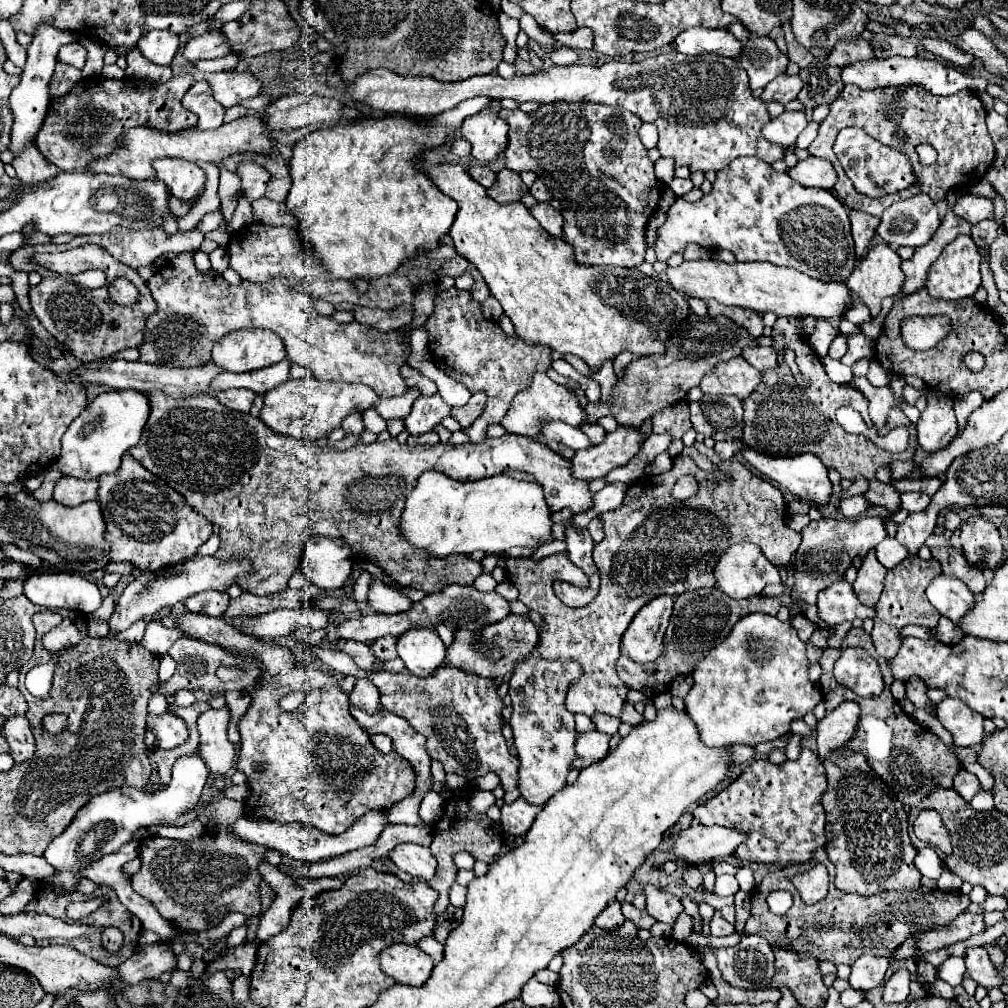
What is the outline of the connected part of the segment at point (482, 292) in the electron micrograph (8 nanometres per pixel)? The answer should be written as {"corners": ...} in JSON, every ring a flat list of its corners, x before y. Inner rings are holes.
{"corners":[[478,276,474,286,472,286,472,294,474,294,474,300,478,302,484,302,488,296,490,296,490,290,488,290,488,284]]}

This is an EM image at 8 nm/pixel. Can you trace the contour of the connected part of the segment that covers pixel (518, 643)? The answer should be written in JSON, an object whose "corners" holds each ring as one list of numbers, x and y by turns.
{"corners":[[510,614,504,622,496,622,494,626,486,626,486,630,478,630,478,634,468,634,468,630,456,630,454,642,448,648,446,664,462,668,466,672,474,672,484,678,502,678,512,674,518,662,522,662,532,650,538,646,538,628,536,624,518,614]]}

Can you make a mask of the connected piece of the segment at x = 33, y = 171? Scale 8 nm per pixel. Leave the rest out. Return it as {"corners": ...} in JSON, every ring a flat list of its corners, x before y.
{"corners":[[40,26,30,48,28,48,28,60,26,66,22,70,20,76,20,84,12,90,10,94,10,110,14,114,14,124,10,130,10,150,14,152,14,160,12,166,16,170,16,176,24,182,24,184,38,184,44,182,48,178,52,178,54,174,60,174,58,166,46,162,46,158,42,158,38,146,36,146,36,134,44,122,44,116,48,112,48,102,50,102,50,94,48,94,48,84,56,66,56,54,58,48,64,44,74,42,74,34,70,34,68,30,54,30,50,26]]}

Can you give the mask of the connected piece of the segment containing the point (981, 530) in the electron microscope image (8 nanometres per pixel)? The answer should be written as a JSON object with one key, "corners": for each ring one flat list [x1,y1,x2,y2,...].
{"corners":[[980,516,962,524,960,544,970,568,986,572,996,570,1004,562,1004,546,998,526]]}

